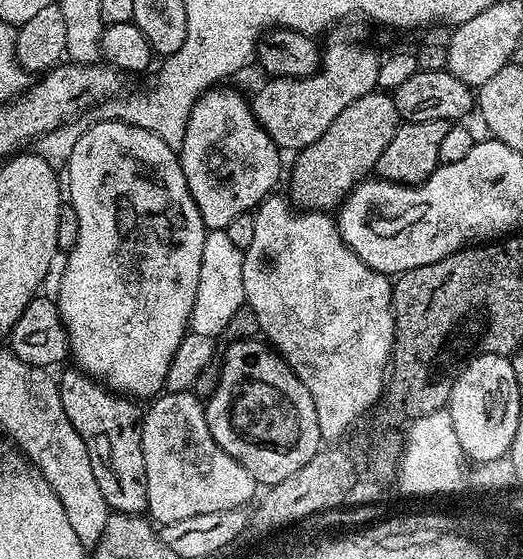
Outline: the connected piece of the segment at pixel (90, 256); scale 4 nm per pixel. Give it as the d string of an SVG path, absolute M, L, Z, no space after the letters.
M98 119L97 124L86 127L75 142L75 150L71 150L67 171L69 171L69 184L67 180L67 198L72 203L75 214L79 214L79 238L74 248L68 249L65 260L65 269L61 272L61 281L57 284L55 303L65 333L69 335L69 351L71 360L76 367L86 372L95 380L100 380L107 388L118 394L130 398L149 396L153 398L165 387L167 370L179 344L183 342L185 333L190 331L189 319L195 306L195 294L199 286L199 270L206 263L205 235L207 229L203 218L199 214L199 206L195 206L195 198L191 198L191 190L187 190L187 178L183 174L180 155L161 136L151 134L147 130L137 128L134 124L124 124L122 120Z

